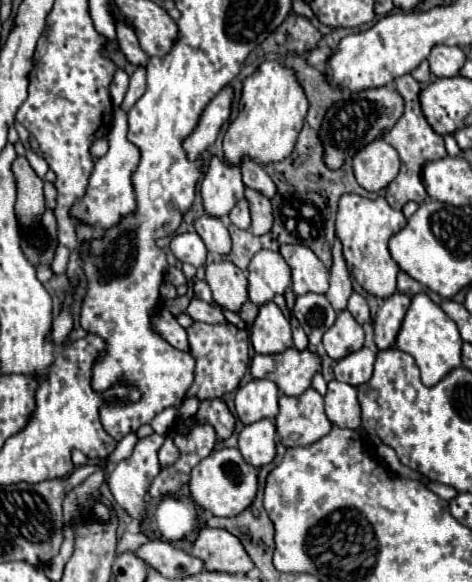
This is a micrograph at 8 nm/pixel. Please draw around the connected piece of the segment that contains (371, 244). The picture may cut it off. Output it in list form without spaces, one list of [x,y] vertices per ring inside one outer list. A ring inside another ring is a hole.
[[[342,195],[336,213],[336,237],[342,243],[342,253],[352,277],[362,285],[364,291],[376,295],[380,299],[390,297],[396,291],[396,273],[398,265],[394,263],[388,251],[388,239],[392,233],[402,229],[406,217],[402,211],[392,209],[384,197],[376,201],[360,197],[360,195]]]

